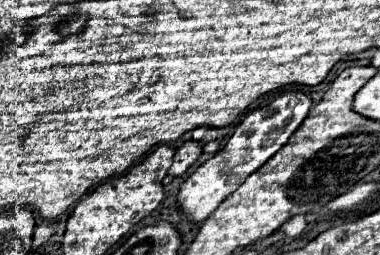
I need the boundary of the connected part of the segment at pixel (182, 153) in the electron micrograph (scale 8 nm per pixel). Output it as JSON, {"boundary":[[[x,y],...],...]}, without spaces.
{"boundary":[[[189,140],[185,142],[177,152],[175,152],[175,160],[169,168],[169,174],[171,176],[181,176],[187,172],[187,168],[201,156],[203,152],[203,144],[201,142],[195,142],[195,140]]]}

